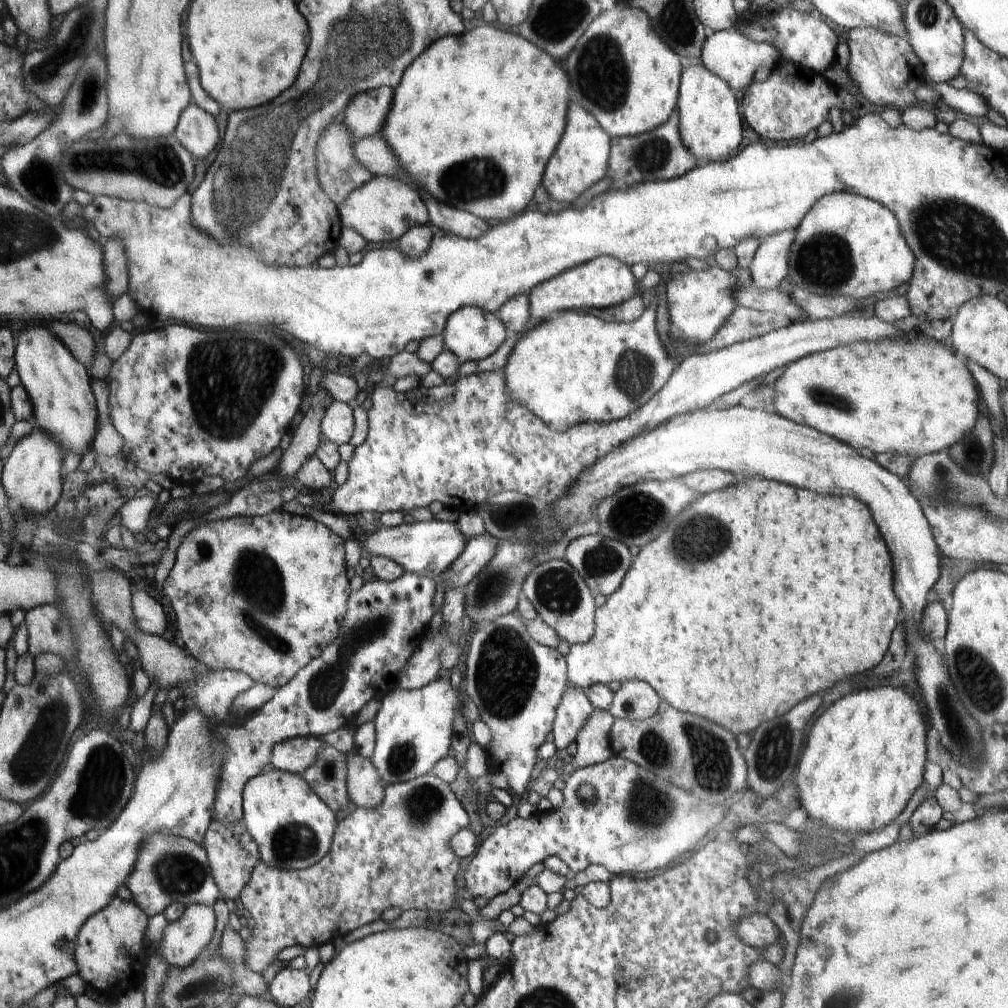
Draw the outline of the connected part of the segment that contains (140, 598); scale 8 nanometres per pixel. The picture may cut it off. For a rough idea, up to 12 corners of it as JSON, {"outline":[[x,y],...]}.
{"outline":[[146,592],[131,595],[136,624],[143,633],[164,634],[166,616]]}

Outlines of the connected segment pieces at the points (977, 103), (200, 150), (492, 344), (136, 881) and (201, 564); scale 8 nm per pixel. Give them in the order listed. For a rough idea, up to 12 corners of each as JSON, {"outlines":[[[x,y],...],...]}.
{"outlines":[[[934,83],[941,99],[954,111],[982,118],[989,106],[981,94]],[[194,103],[175,135],[194,158],[220,140],[216,120]],[[465,306],[447,318],[444,348],[459,363],[488,358],[506,340],[497,314]],[[142,839],[125,885],[151,917],[221,897],[204,847]],[[280,510],[186,535],[186,651],[274,688],[336,641],[340,537]]]}

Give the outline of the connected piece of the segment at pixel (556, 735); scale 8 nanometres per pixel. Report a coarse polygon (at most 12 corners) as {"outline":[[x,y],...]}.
{"outline":[[566,689],[551,740],[566,749],[577,740],[593,703],[582,689]]}

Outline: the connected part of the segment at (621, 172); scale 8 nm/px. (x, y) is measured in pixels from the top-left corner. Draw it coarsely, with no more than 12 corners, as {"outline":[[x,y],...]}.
{"outline":[[664,125],[612,139],[608,190],[667,181],[694,169],[679,133]]}

